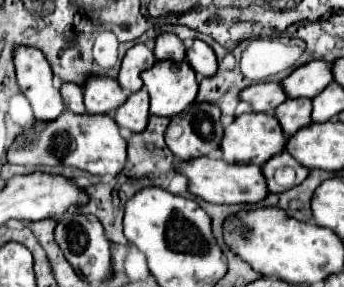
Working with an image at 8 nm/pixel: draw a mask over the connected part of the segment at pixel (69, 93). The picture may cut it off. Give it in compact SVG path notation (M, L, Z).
M63 84L61 86L61 96L65 106L75 112L75 114L83 114L85 112L85 104L83 104L83 90L77 84Z

